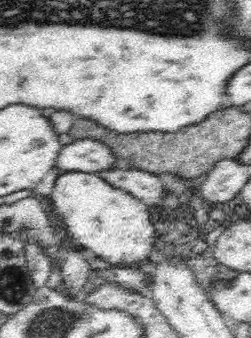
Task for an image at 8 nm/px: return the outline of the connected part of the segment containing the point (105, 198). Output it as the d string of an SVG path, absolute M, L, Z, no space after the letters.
M71 169L59 173L50 199L69 228L72 246L91 249L117 266L149 259L158 234L153 226L154 217L149 217L147 209L152 210L132 193L122 191L97 173Z

